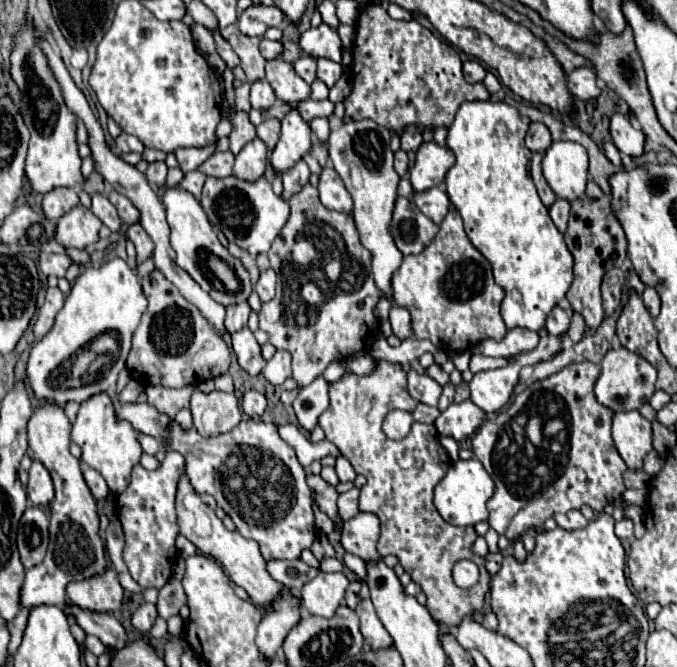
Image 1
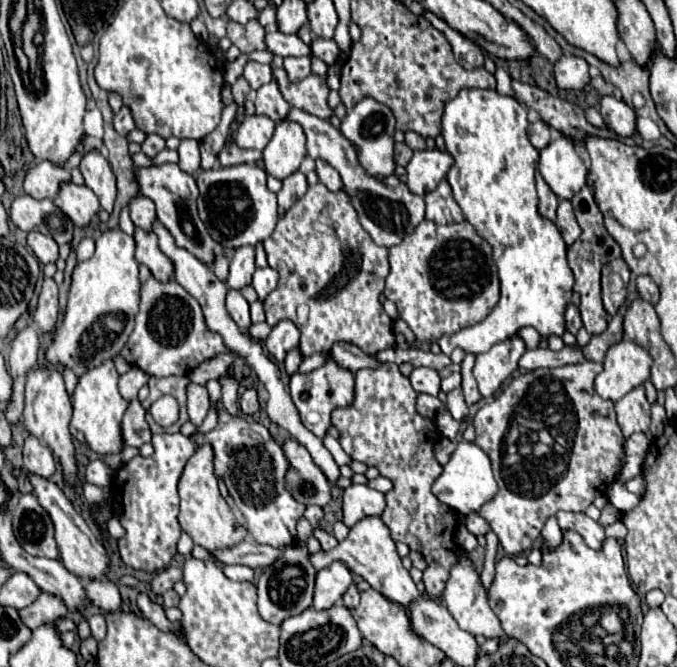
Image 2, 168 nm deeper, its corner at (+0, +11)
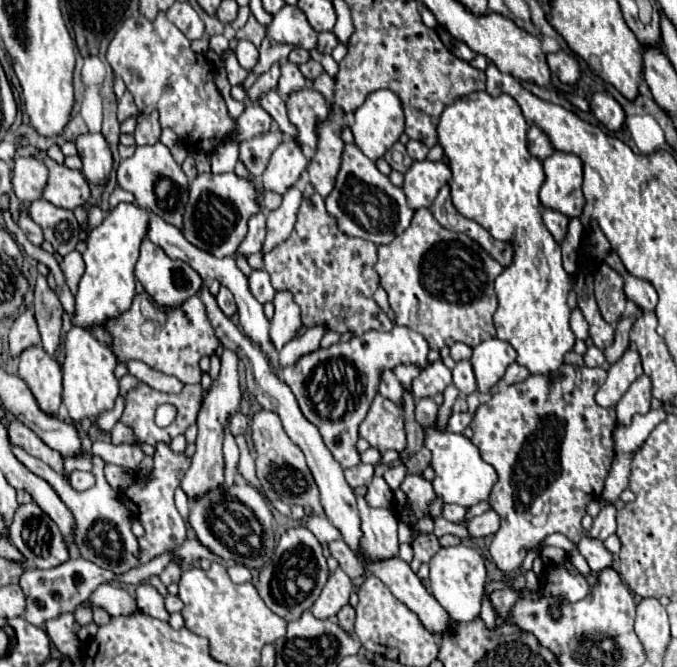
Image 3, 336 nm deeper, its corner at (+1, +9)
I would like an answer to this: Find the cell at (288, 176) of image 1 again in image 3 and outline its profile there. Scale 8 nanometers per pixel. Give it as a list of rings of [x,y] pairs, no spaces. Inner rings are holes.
[[[290,187],[284,195],[282,195],[282,203],[278,209],[268,211],[266,213],[266,241],[262,247],[262,253],[270,251],[272,247],[276,247],[278,243],[282,243],[290,231],[294,229],[294,221],[296,221],[296,211],[302,203],[302,191],[296,187]]]

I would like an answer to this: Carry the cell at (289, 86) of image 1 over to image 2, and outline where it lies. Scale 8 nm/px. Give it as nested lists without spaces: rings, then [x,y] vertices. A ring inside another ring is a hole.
[[[277,65],[271,67],[273,67],[273,77],[275,81],[279,81],[279,89],[291,107],[303,109],[319,119],[329,119],[333,115],[333,109],[327,105],[329,89],[325,85],[325,77],[309,75],[299,83],[291,83],[283,69],[279,69]]]

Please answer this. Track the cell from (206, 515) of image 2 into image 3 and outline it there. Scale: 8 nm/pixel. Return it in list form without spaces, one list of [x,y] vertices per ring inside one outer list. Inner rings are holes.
[[[224,349],[222,353],[222,369],[220,377],[212,383],[212,389],[208,397],[202,401],[202,409],[198,413],[198,439],[196,439],[196,453],[192,457],[192,465],[186,471],[182,479],[182,489],[188,495],[188,499],[194,499],[194,495],[206,495],[216,487],[224,485],[224,457],[222,457],[222,435],[226,417],[234,415],[240,405],[240,387],[238,387],[238,357],[236,353]]]

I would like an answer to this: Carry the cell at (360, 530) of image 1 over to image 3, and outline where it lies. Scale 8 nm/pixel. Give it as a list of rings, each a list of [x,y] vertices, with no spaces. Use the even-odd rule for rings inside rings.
[[[382,477],[372,479],[364,499],[366,499],[366,503],[370,503],[370,507],[388,507],[390,509],[394,505],[392,489],[386,485],[386,481]]]

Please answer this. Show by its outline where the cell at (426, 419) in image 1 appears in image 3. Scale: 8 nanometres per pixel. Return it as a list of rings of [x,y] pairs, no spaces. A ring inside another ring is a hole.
[[[424,397],[416,401],[416,421],[420,425],[434,425],[436,423],[436,413],[438,413],[438,405],[434,403],[434,399]]]

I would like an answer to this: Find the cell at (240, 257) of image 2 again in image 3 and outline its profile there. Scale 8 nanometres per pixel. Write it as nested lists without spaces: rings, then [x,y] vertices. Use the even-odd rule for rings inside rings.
[[[260,211],[256,217],[252,217],[248,221],[248,235],[240,243],[236,257],[246,259],[250,253],[260,253],[264,239],[266,239],[266,215],[264,215],[264,211]]]

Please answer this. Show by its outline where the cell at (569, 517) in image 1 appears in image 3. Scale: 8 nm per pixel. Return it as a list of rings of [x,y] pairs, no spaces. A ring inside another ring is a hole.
[[[582,535],[582,539],[576,543],[576,549],[588,561],[592,573],[598,573],[612,563],[612,555],[610,555],[610,551],[606,551],[604,543],[590,535]]]

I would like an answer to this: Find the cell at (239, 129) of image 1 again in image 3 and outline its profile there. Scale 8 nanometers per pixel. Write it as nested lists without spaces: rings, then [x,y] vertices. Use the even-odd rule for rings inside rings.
[[[224,51],[222,57],[226,57],[226,73],[228,73],[230,85],[240,85],[240,83],[244,83],[244,79],[246,79],[248,73],[238,65],[236,55],[234,55],[232,51]]]

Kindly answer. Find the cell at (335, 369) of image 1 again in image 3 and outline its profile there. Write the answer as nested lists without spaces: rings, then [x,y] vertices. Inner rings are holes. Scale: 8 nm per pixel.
[[[382,371],[382,375],[380,375],[380,395],[384,395],[390,401],[402,403],[402,385],[398,383],[398,379],[392,371]]]

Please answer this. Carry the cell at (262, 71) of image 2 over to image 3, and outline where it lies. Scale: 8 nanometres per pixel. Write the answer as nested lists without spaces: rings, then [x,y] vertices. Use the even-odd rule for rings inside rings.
[[[240,41],[238,49],[236,49],[236,57],[238,57],[238,63],[246,71],[252,71],[254,65],[258,63],[258,49],[250,41]]]

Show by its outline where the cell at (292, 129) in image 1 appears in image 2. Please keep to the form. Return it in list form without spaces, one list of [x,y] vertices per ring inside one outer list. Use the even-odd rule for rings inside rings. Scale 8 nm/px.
[[[281,121],[277,123],[275,135],[263,149],[265,171],[275,179],[283,181],[285,177],[293,175],[299,169],[305,155],[307,155],[305,133],[301,125],[295,125],[291,121]]]

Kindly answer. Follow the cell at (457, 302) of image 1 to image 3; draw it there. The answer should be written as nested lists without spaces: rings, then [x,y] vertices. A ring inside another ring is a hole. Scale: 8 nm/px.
[[[418,209],[410,227],[402,235],[398,235],[392,243],[378,247],[376,271],[380,275],[380,285],[390,297],[390,307],[396,313],[396,325],[406,325],[420,333],[428,341],[430,349],[440,351],[456,341],[476,347],[478,343],[494,337],[496,331],[492,325],[492,315],[498,307],[494,279],[502,271],[502,265],[468,235],[444,229],[428,209]]]

